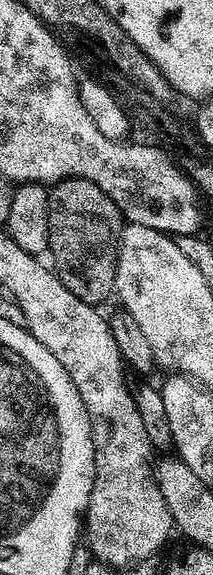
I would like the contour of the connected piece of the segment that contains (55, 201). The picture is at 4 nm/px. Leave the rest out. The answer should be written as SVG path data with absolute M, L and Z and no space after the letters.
M64 177L49 189L49 253L52 268L65 287L92 305L116 290L117 247L123 218L115 203L95 183L82 177Z

